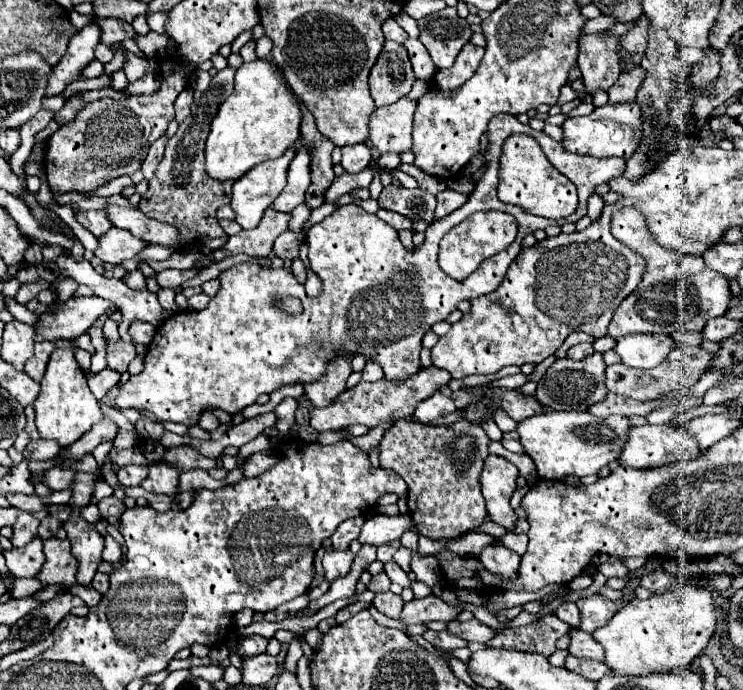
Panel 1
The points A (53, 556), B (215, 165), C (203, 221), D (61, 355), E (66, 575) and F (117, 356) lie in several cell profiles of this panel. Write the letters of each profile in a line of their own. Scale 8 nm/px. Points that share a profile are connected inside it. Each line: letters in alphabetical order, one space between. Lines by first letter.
A E
B
C
D
F

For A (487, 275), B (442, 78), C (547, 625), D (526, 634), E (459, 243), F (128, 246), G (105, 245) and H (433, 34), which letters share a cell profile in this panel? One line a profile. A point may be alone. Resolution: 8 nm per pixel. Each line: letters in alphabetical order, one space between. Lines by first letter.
A
B
C D
E
F G
H

